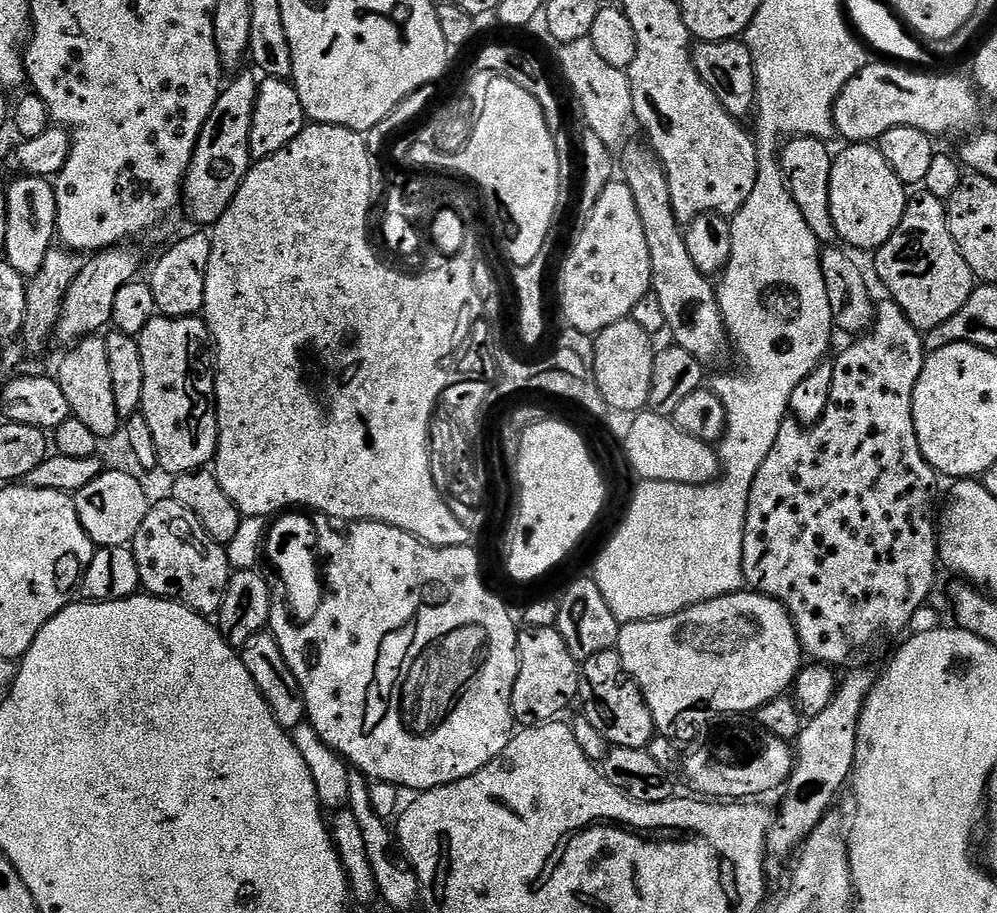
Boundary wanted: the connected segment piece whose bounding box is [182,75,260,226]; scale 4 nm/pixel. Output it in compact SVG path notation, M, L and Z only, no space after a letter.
M252 76L229 79L221 87L218 102L210 118L206 118L206 126L202 126L182 189L183 207L188 207L189 214L200 223L197 225L215 226L219 222L254 163L250 150L250 122L254 122L254 102L260 86L257 77Z

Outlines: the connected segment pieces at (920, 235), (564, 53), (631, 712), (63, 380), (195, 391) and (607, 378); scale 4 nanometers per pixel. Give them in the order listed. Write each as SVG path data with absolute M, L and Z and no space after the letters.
M916 190L909 195L898 230L890 234L882 247L875 249L874 256L876 276L884 283L888 291L885 293L918 329L942 326L942 322L958 314L958 310L966 306L966 298L970 298L974 287L972 271L950 234L945 201L934 198L934 194Z
M590 39L559 45L558 51L564 80L572 87L572 92L580 103L580 112L588 123L587 131L598 134L608 148L619 149L629 139L628 127L633 127L634 124L627 71L607 64L598 55L598 50L594 50L594 42Z
M613 650L594 654L583 661L580 670L579 703L584 703L582 715L608 740L609 745L618 748L647 749L652 737L657 735L656 723L646 706L642 690L622 666L620 653Z
M99 335L85 336L67 349L60 364L58 379L66 402L70 402L73 417L84 423L95 435L97 441L104 442L119 433L122 421L118 406L114 406L114 385L110 383L110 362L106 359L106 342Z
M153 316L138 337L142 350L142 402L140 412L154 434L154 446L158 450L158 465L178 477L184 472L207 469L216 459L216 447L220 431L216 421L216 374L214 356L210 351L208 325L200 316Z
M631 318L614 322L606 330L596 333L592 349L594 350L594 370L596 385L602 392L602 398L614 410L625 414L635 414L647 409L650 398L650 374L654 370L653 337L635 324Z

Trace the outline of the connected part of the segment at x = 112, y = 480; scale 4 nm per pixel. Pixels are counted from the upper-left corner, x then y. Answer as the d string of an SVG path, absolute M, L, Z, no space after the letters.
M105 470L94 482L82 486L82 490L75 493L76 509L78 518L86 530L93 544L102 548L123 548L131 545L134 534L138 534L138 526L142 526L142 518L146 518L150 507L148 492L144 489L144 484L136 476L131 476L128 472L112 472Z

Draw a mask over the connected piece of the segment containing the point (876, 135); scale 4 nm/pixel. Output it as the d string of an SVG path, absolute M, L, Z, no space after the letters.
M868 63L859 74L850 78L850 82L846 82L842 94L838 94L834 122L837 133L853 144L879 141L886 130L898 126L917 128L933 138L963 137L979 125L976 123L980 120L980 100L981 93L967 75L931 76L912 68L905 73L893 68L874 68Z

